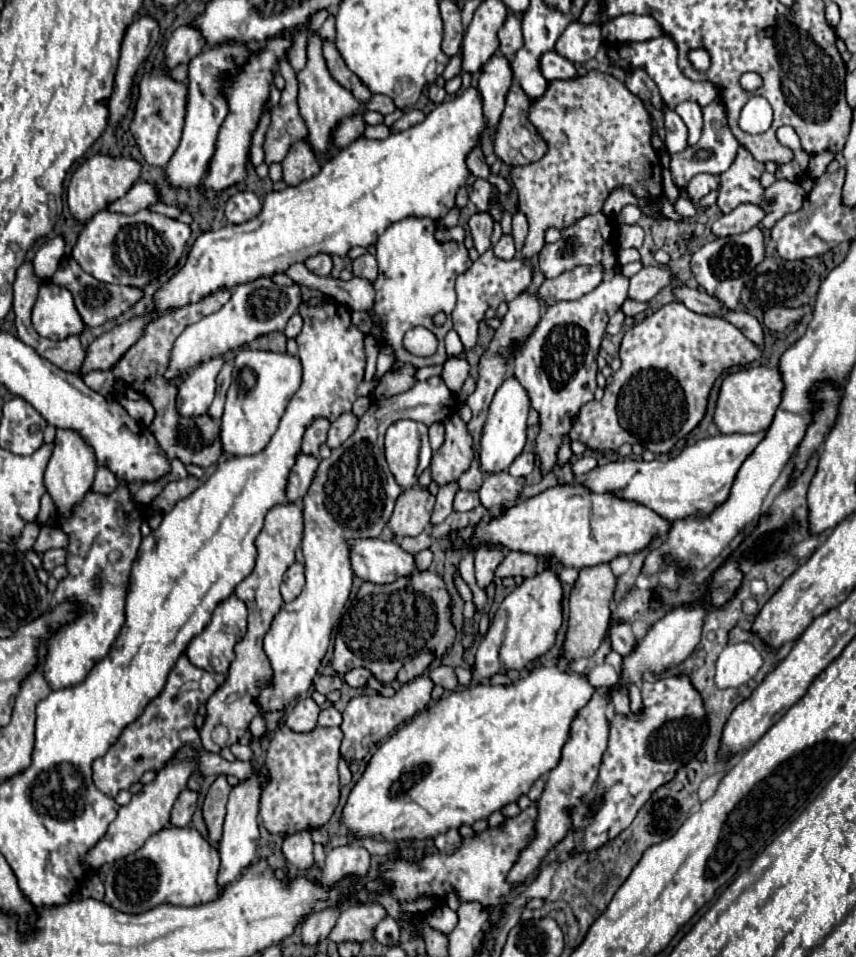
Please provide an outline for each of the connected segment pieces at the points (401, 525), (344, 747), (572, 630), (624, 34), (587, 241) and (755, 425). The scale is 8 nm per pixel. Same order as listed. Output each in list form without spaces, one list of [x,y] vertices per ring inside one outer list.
[[[411,486],[395,502],[395,510],[389,520],[389,530],[395,538],[419,536],[429,526],[429,516],[433,512],[435,496],[429,490]]]
[[[419,676],[407,684],[403,684],[395,696],[385,698],[379,696],[377,692],[365,692],[357,698],[353,698],[347,708],[343,710],[343,724],[341,730],[345,734],[343,744],[341,744],[341,756],[347,764],[351,764],[353,760],[363,760],[371,746],[375,744],[375,736],[377,742],[381,742],[387,734],[391,734],[401,722],[405,722],[405,718],[413,718],[415,712],[423,712],[431,700],[431,690],[433,690],[433,682],[429,676]]]
[[[597,564],[591,568],[581,568],[579,580],[571,590],[571,610],[569,610],[569,630],[565,640],[565,658],[575,660],[583,656],[593,656],[593,652],[601,646],[611,620],[611,600],[615,594],[617,576],[613,574],[609,564]]]
[[[625,14],[607,24],[603,24],[603,38],[609,42],[645,42],[663,36],[659,22],[651,16]]]
[[[599,212],[593,216],[585,216],[573,226],[561,230],[563,238],[555,244],[545,244],[539,254],[539,268],[543,270],[545,278],[555,278],[565,270],[573,270],[581,264],[603,264],[607,270],[611,270],[617,264],[617,244],[615,244],[615,224],[611,226],[609,218]]]
[[[755,366],[739,370],[735,374],[729,374],[721,384],[715,408],[715,424],[723,434],[735,434],[735,432],[753,434],[767,430],[767,426],[771,426],[775,410],[779,408],[781,398],[783,398],[783,378],[779,374],[779,368]]]

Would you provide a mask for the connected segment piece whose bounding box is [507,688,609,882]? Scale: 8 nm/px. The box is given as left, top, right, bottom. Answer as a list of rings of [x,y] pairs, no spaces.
[[[597,688],[593,698],[589,700],[589,704],[573,720],[571,736],[569,736],[569,742],[563,748],[561,762],[549,772],[549,782],[547,782],[547,786],[543,790],[543,796],[537,802],[537,806],[539,806],[539,816],[537,816],[537,822],[535,822],[537,836],[529,844],[529,848],[525,848],[521,852],[521,858],[511,868],[511,872],[507,876],[509,882],[523,882],[529,876],[529,872],[533,872],[539,866],[541,858],[549,852],[549,848],[565,838],[565,834],[567,834],[567,830],[571,826],[571,818],[569,818],[567,808],[579,806],[581,796],[585,796],[591,790],[593,782],[597,780],[601,756],[603,756],[603,752],[607,748],[607,734],[609,734],[607,732],[607,718],[605,718],[605,706],[607,706],[605,692],[607,692],[605,688]]]

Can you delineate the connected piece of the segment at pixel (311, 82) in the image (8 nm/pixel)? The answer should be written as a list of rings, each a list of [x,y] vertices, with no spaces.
[[[315,32],[309,36],[307,42],[307,66],[297,72],[297,82],[299,82],[299,110],[301,116],[309,128],[309,142],[315,146],[315,152],[325,152],[329,148],[329,138],[333,128],[339,124],[341,118],[351,116],[359,112],[361,102],[331,78],[327,74],[327,66],[323,66],[323,50],[321,50],[321,36]]]

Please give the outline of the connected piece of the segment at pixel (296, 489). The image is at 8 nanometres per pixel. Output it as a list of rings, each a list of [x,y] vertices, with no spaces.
[[[305,454],[297,456],[297,462],[295,462],[293,470],[291,470],[289,484],[287,484],[287,500],[289,502],[301,502],[303,500],[303,496],[307,494],[307,490],[309,490],[309,486],[313,482],[317,466],[319,466],[317,458],[305,456]]]

